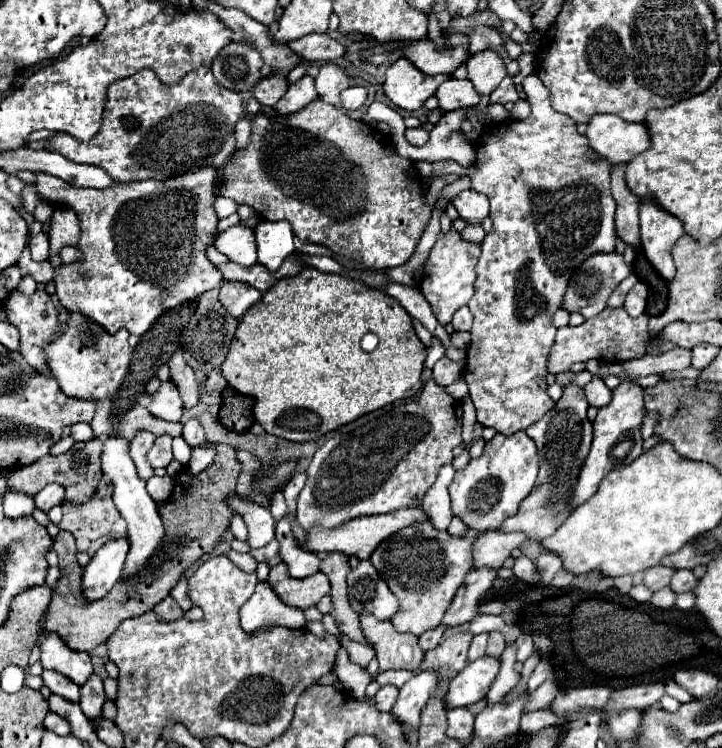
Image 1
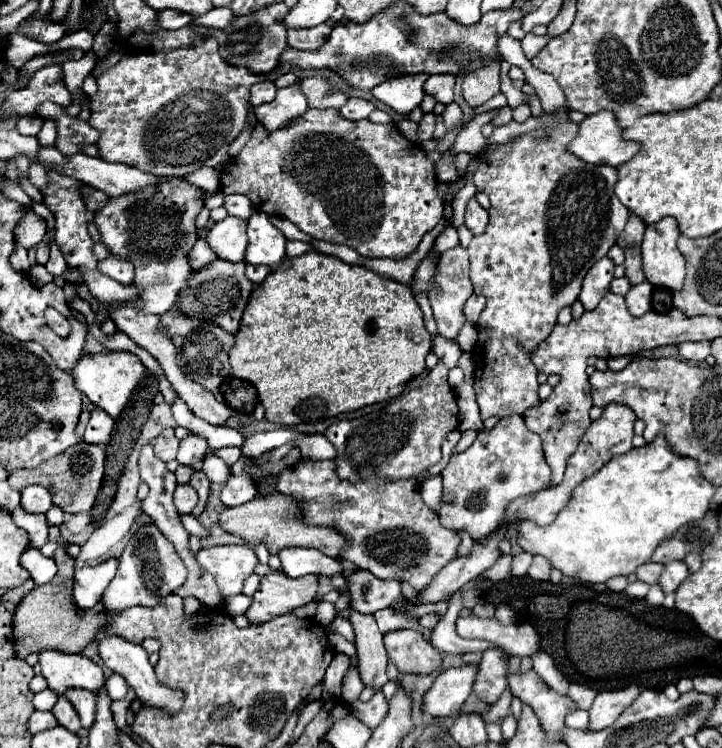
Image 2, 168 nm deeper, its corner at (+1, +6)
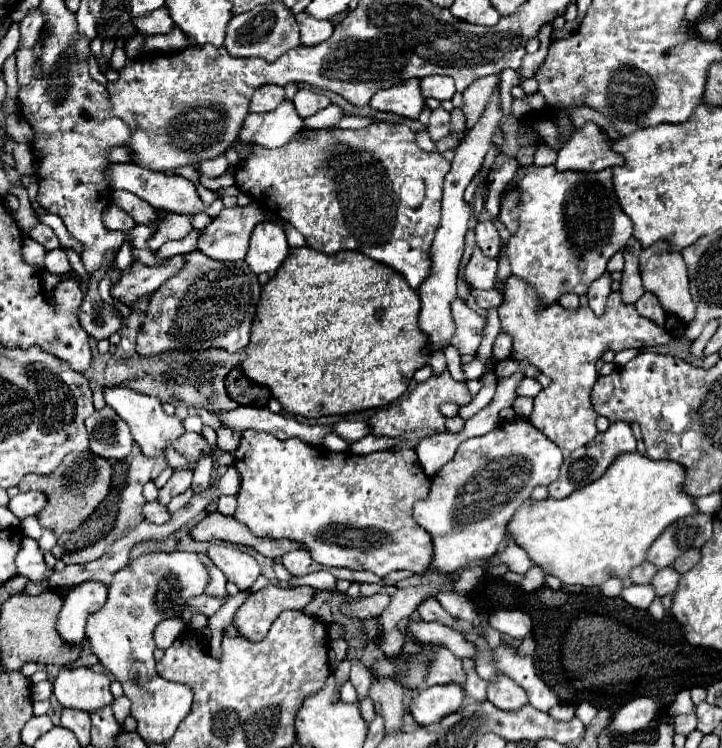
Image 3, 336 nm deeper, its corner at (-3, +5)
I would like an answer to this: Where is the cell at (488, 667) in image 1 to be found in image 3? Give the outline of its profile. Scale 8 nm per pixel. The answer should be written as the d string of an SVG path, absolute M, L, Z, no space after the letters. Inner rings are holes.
M456 684L422 688L410 702L410 714L416 724L428 726L440 722L446 714L456 712L464 702L464 690Z

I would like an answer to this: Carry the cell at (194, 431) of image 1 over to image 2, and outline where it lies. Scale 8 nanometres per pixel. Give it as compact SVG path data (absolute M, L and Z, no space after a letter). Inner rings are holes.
M188 433L188 437L184 437L180 441L180 449L178 449L176 461L182 463L182 465L192 465L192 467L196 467L200 471L206 449L208 449L208 441L204 437Z

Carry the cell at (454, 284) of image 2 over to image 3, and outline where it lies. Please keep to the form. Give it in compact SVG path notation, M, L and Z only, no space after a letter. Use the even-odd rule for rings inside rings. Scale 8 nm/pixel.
M460 298L452 302L452 318L456 324L456 334L450 344L460 354L476 354L482 342L486 320L478 316L474 310L470 310Z

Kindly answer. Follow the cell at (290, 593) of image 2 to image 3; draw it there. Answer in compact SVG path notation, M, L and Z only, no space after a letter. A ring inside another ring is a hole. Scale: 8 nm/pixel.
M268 584L266 588L250 594L244 604L234 614L232 624L238 628L238 634L258 642L262 640L270 624L278 618L284 610L302 610L314 596L314 588L310 586L298 586L298 588L276 588Z

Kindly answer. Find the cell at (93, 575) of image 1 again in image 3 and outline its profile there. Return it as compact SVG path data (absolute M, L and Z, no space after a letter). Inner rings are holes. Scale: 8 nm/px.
M84 582L64 596L64 604L56 622L56 630L70 646L78 646L86 640L86 618L104 606L108 590L98 582Z

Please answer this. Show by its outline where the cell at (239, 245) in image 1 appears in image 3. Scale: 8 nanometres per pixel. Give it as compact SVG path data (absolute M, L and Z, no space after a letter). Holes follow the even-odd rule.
M256 204L246 208L224 208L206 228L202 228L198 250L214 260L244 260L254 226L268 220L270 218Z

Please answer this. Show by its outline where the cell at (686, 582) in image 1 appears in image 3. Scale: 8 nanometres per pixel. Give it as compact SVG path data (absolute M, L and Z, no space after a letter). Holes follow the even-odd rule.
M660 568L658 574L654 574L654 582L650 582L650 584L654 586L658 596L666 596L676 590L678 580L680 580L680 574L674 568Z

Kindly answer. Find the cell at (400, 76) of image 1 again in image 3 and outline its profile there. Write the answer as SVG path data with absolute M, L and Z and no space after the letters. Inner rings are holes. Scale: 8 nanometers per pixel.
M410 78L406 82L400 82L398 86L378 90L370 100L370 108L416 120L424 108L424 98L420 94L420 80Z

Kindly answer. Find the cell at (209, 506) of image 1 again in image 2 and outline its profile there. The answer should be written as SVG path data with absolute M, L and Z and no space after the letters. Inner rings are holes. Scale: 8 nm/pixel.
M60 545L54 553L54 559L58 559L58 573L56 577L30 591L18 605L14 615L14 647L20 659L24 659L30 653L40 653L44 649L56 649L62 653L80 653L88 643L92 643L100 629L104 629L108 621L106 607L102 601L94 605L92 609L78 609L72 601L72 583L74 583L74 559L68 555L66 545Z

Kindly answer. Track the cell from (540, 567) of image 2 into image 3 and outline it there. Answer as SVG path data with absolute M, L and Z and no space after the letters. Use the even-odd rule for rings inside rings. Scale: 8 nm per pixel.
M532 566L532 568L526 572L526 578L524 578L524 582L520 584L520 588L522 588L524 592L534 592L534 590L538 590L540 586L544 586L544 572L542 572L542 568Z

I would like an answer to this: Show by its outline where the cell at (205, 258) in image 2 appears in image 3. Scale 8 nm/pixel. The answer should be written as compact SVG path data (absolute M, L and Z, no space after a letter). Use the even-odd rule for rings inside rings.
M174 256L162 266L144 266L138 260L132 260L132 268L122 270L122 278L110 288L110 296L134 310L134 302L138 302L138 298L154 294L166 278L174 276L182 268L182 264L184 260L180 256Z

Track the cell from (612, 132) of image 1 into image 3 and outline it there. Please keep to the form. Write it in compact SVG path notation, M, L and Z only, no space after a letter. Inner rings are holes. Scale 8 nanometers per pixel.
M588 122L580 130L574 132L572 140L566 142L556 158L556 170L566 172L600 172L604 168L622 166L624 158L612 150L612 142L594 126Z

